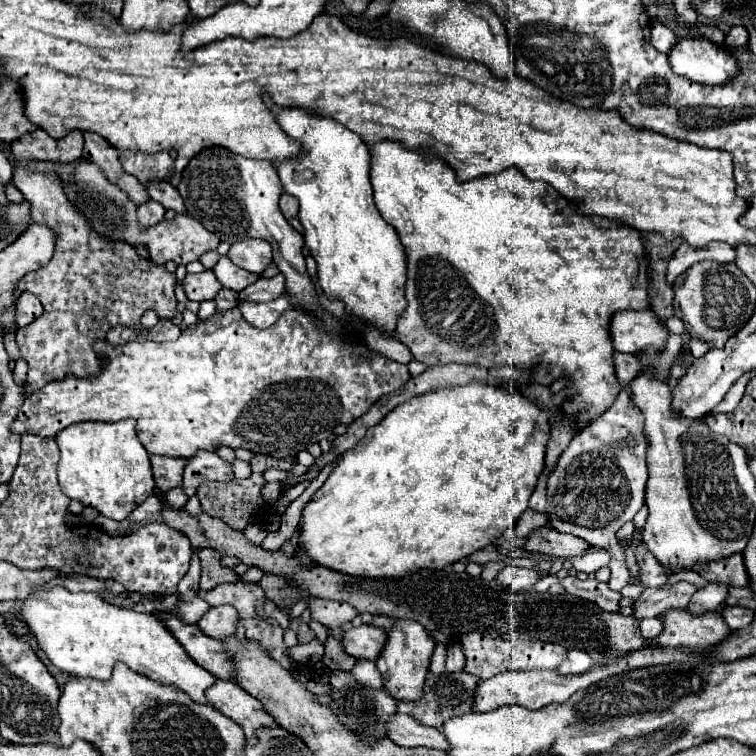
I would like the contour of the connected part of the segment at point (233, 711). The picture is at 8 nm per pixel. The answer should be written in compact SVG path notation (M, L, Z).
M215 679L215 683L205 691L205 697L215 709L219 709L223 715L229 715L245 731L247 743L255 743L253 731L257 727L277 725L275 719L263 711L261 703L235 681Z

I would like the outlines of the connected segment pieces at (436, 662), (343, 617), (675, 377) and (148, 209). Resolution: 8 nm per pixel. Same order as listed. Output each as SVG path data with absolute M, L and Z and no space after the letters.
M437 643L435 651L433 651L433 657L431 657L431 673L433 675L443 673L443 669L445 669L445 653L447 653L447 647L443 643Z
M307 597L307 603L311 609L311 617L329 629L341 627L343 623L353 621L357 617L357 611L353 611L349 603L325 601L325 599L313 599L313 597Z
M683 333L681 335L681 339L683 339L683 351L681 351L681 355L679 357L675 357L675 361L673 361L673 369L671 369L671 381L679 381L685 373L687 373L687 369L689 369L689 365L693 363L693 353L691 353L691 349L689 349L689 343L691 343L691 337L687 335L687 333Z
M151 201L151 203L137 209L137 221L141 227L157 225L163 219L163 215L165 215L165 209L157 201Z

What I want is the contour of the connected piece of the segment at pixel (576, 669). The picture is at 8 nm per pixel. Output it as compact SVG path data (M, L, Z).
M569 651L567 659L557 669L559 675L583 675L591 669L591 657L585 651Z

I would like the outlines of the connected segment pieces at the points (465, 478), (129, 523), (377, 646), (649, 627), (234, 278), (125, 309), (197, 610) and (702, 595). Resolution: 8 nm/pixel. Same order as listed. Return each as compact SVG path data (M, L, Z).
M469 381L467 385L455 385L445 387L437 391L429 391L427 395L413 397L401 405L397 405L389 415L385 415L375 427L367 431L367 435L343 455L341 463L333 469L329 479L323 483L319 491L315 491L313 499L305 505L301 515L301 535L299 543L309 553L309 557L325 565L329 569L359 575L359 577L403 577L409 573L415 573L417 569L441 569L445 565L451 565L459 559L469 557L471 553L485 549L491 545L497 537L501 537L511 525L517 523L517 519L527 509L529 497L535 491L537 479L545 469L545 449L551 437L551 427L545 417L545 411L537 407L537 403L531 397L525 397L521 393L511 393L509 389L485 383L485 381Z
M151 495L135 511L131 511L127 519L113 521L109 517L99 515L95 519L95 525L101 527L109 535L129 535L129 533L141 529L143 525L149 525L149 523L159 521L161 519L161 507L163 507L163 504L163 501L157 495Z
M361 623L357 627L351 627L343 635L343 649L355 659L375 661L383 645L385 645L385 629L375 625Z
M645 619L641 621L641 633L643 637L657 637L663 631L663 621L661 619Z
M223 255L217 265L213 267L213 273L217 275L219 283L227 289L233 289L233 291L243 291L247 285L255 283L259 279L259 275L255 273L249 273L249 271L243 271L241 267L237 267L227 255Z
M17 163L13 185L29 201L31 219L53 227L59 235L53 259L19 281L21 291L37 295L45 309L41 319L17 331L21 357L29 365L27 381L31 393L51 381L61 381L67 375L79 379L97 375L101 371L101 359L91 359L91 345L107 341L107 333L117 325L147 333L141 325L141 317L147 309L157 311L161 319L175 317L175 273L139 257L131 245L105 239L101 233L93 231L93 227L85 223L85 217L67 201L57 173L47 169L29 171L23 163Z
M189 573L179 583L177 593L185 595L185 599L183 599L183 605L177 607L173 613L177 613L185 623L197 623L199 617L205 613L205 601L203 599L197 599L195 597L195 591L189 589Z
M709 583L707 587L699 589L691 597L687 611L693 613L693 615L703 615L707 611L717 611L717 607L721 605L721 601L725 601L725 597L727 597L727 587L717 585L717 583Z

